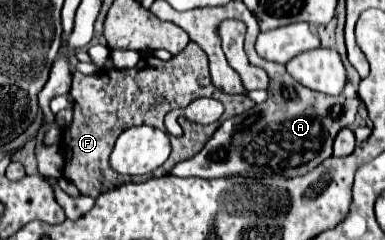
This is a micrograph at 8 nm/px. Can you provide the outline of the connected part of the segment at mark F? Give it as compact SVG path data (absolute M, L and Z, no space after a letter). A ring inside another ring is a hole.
M189 43L179 55L171 57L169 61L161 61L153 55L145 55L131 69L121 69L121 71L105 69L105 71L97 71L95 75L83 75L75 71L69 95L73 97L73 123L61 135L61 141L63 141L61 147L65 155L63 177L71 181L83 195L91 195L91 197L99 197L103 191L111 189L111 181L115 185L121 185L129 179L147 181L151 177L167 175L173 169L173 165L197 155L225 119L245 113L253 107L253 101L247 95L227 95L211 83L207 55L195 43ZM199 97L213 97L221 101L225 105L223 117L211 125L197 125L197 123L187 121L185 117L179 117L179 125L183 127L183 137L171 137L173 151L167 163L163 163L159 169L155 169L149 175L125 177L111 171L109 156L119 133L123 133L127 127L133 127L133 125L151 125L165 131L165 125L163 125L165 113L175 107L185 109L191 101Z

